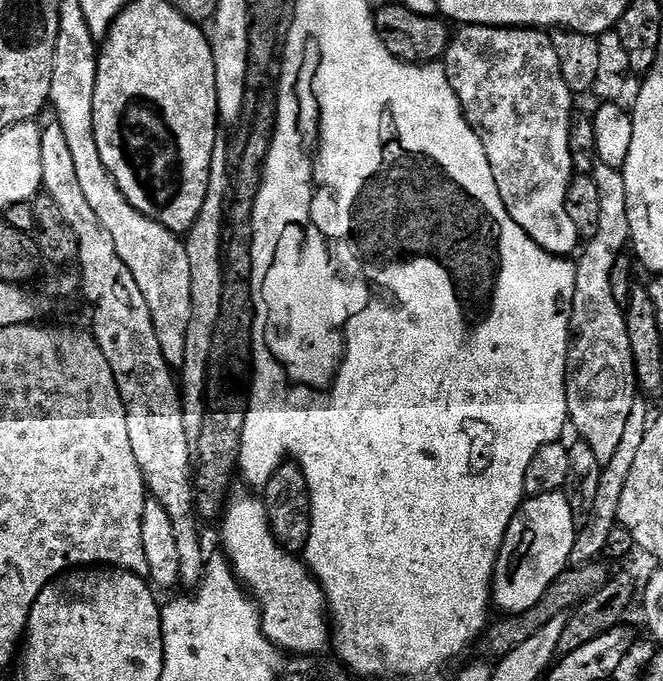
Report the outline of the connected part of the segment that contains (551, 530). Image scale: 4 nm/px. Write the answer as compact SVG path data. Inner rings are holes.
M563 491L554 494L542 494L525 499L516 511L516 516L504 535L504 544L500 548L500 556L496 560L496 572L492 576L492 599L495 607L501 608L501 613L515 614L530 610L550 590L550 586L569 567L568 559L574 550L578 531L574 526L574 517L570 510L570 503Z

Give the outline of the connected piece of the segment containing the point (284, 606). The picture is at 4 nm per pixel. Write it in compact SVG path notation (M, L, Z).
M240 496L231 501L224 509L222 525L224 524L223 555L228 557L229 564L236 574L237 580L244 585L260 610L260 621L264 627L266 638L285 653L296 652L297 657L312 658L324 647L330 644L330 620L326 615L324 592L316 577L308 571L307 563L297 558L293 553L280 547L279 542L268 525L268 512L264 508L263 499L252 496Z

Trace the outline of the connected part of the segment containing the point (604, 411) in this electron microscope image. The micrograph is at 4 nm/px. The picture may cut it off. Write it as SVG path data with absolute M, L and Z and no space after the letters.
M597 163L594 179L598 186L598 234L583 245L579 253L580 260L575 261L576 281L574 282L574 302L572 303L572 331L568 346L568 373L566 374L566 402L571 427L581 441L591 448L598 462L606 465L614 458L614 450L618 450L622 442L622 433L626 430L626 422L630 422L630 410L634 410L634 402L638 399L636 383L636 363L630 350L630 334L626 334L624 321L625 309L616 303L611 289L611 271L620 257L625 255L630 244L630 218L626 210L626 182L623 171Z

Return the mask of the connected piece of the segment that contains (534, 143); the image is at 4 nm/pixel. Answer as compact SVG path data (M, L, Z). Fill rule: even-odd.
M480 24L457 32L449 39L442 67L494 170L494 182L510 218L549 255L571 257L581 243L566 214L566 194L574 175L568 141L574 93L562 78L551 35L532 28L483 28Z

